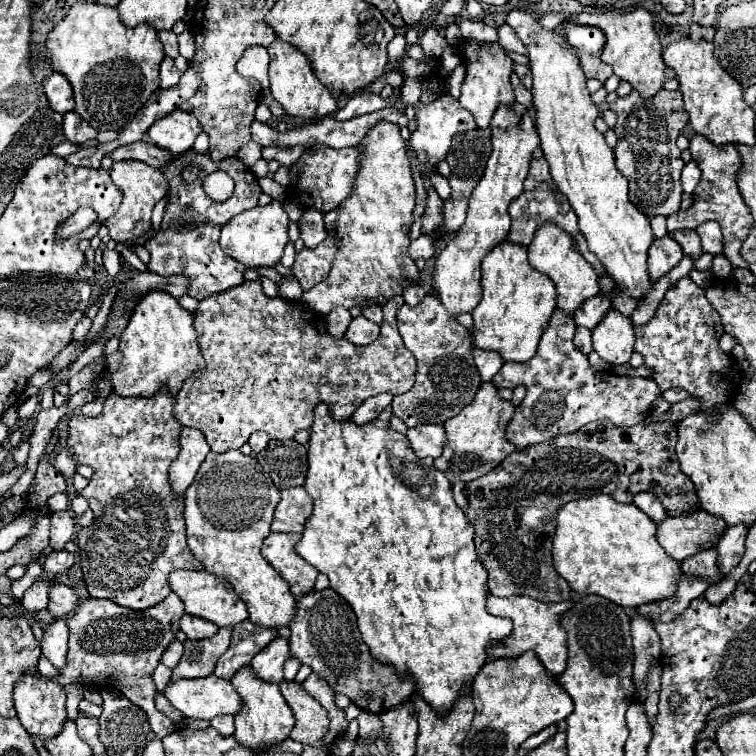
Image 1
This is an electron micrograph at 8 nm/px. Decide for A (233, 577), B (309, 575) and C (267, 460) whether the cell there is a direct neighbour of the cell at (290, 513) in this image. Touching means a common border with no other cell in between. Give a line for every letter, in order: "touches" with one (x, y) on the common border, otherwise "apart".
A: touches (273, 511)
B: touches (286, 532)
C: touches (291, 487)

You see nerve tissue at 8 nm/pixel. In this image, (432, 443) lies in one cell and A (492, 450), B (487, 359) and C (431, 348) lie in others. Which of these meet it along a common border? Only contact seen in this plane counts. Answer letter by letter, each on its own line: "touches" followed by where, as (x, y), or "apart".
A: touches (445, 441)
B: apart
C: touches (426, 423)

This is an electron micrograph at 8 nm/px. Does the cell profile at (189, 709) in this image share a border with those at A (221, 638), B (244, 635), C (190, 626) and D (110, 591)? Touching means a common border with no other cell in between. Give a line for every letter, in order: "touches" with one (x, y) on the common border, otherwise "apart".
A: touches (191, 678)
B: touches (220, 676)
C: apart
D: apart

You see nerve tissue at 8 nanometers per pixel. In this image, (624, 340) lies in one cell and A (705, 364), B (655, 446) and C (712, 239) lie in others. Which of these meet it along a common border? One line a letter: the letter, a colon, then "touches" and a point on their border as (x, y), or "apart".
A: touches (635, 339)
B: apart
C: apart

